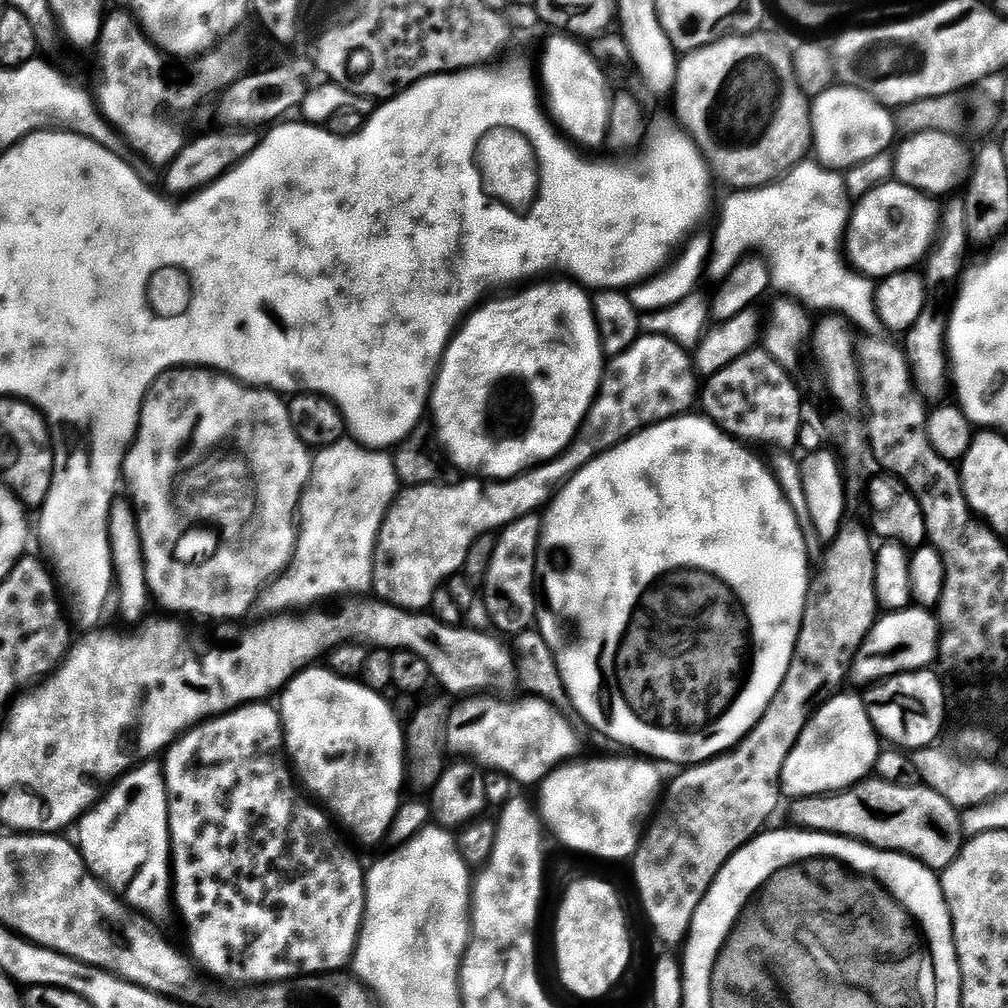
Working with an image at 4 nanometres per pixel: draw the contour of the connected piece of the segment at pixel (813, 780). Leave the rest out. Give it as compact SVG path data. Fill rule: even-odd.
M841 691L839 694L832 694L820 709L813 711L808 717L808 724L805 725L796 744L793 745L784 765L780 770L780 790L785 797L795 798L798 796L823 796L841 790L846 790L857 781L865 779L875 769L876 759L882 751L882 741L877 736L874 726L864 709L864 697L860 694Z

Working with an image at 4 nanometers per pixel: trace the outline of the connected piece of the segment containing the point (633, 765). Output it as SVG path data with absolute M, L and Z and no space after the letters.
M620 754L624 756L608 756L605 760L576 760L561 763L552 769L550 782L566 782L566 790L580 790L580 798L588 798L588 816L596 816L596 828L594 820L584 822L584 853L585 857L601 856L604 860L624 860L633 857L636 848L640 844L642 825L646 818L653 815L658 801L662 796L662 784L660 788L660 772L655 763L648 758L637 758L632 754Z

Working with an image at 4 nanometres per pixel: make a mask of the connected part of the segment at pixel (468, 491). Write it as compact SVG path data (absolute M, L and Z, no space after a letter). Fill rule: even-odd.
M641 334L637 336L635 342L622 354L611 357L610 363L605 367L603 376L600 377L600 388L597 389L596 396L592 399L592 405L586 415L584 415L584 420L581 421L580 428L576 431L576 436L569 441L568 446L564 451L553 456L551 460L546 460L543 464L537 464L535 468L529 468L528 471L521 472L519 476L513 476L510 480L485 482L480 478L460 478L464 480L458 481L457 484L440 485L440 482L433 482L431 484L417 484L415 486L405 487L403 491L397 495L396 499L392 501L392 507L389 508L388 512L384 515L384 521L382 522L380 533L376 539L375 553L372 557L372 592L375 593L379 599L383 600L385 604L392 604L395 608L407 608L410 612L424 612L425 609L431 605L432 595L436 592L436 589L440 585L443 585L449 576L457 575L457 573L463 569L460 567L467 562L468 551L471 550L472 543L474 543L483 532L493 531L492 533L495 533L497 530L507 528L509 524L513 524L518 518L533 515L537 510L540 510L536 508L542 507L543 504L555 494L555 492L558 492L561 485L571 480L572 475L574 475L579 468L586 467L589 460L592 460L596 456L600 456L610 448L616 447L621 440L626 440L630 436L635 436L640 429L647 428L649 424L655 424L664 419L687 413L689 409L691 409L688 407L691 406L692 399L694 399L695 396L697 399L698 380L692 373L692 364L685 349L666 336L649 334Z

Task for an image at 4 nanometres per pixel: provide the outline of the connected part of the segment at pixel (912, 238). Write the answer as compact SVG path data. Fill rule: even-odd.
M897 182L880 184L877 188L870 189L857 204L855 201L848 217L846 235L842 240L847 263L861 276L869 278L883 278L896 272L915 269L915 264L919 265L929 253L938 234L938 204L936 208L935 202L937 201L931 195Z

